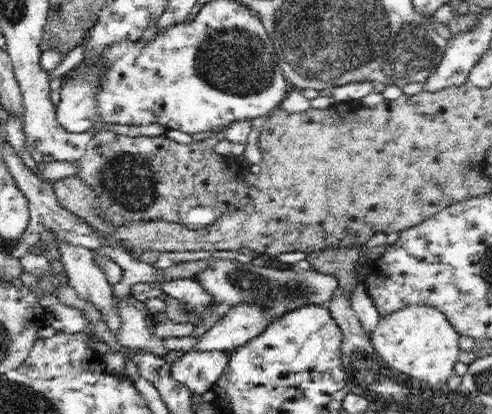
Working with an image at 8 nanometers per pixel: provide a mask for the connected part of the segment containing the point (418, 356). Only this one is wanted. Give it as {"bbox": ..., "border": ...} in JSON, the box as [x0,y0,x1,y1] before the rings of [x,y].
{"bbox":[372,302,461,385],"border":[[[428,302],[406,303],[393,311],[379,313],[379,319],[372,332],[372,344],[376,352],[384,358],[392,368],[404,374],[420,379],[431,385],[444,384],[449,376],[454,374],[453,366],[458,360],[458,338],[461,334],[452,326],[444,311]]]}

